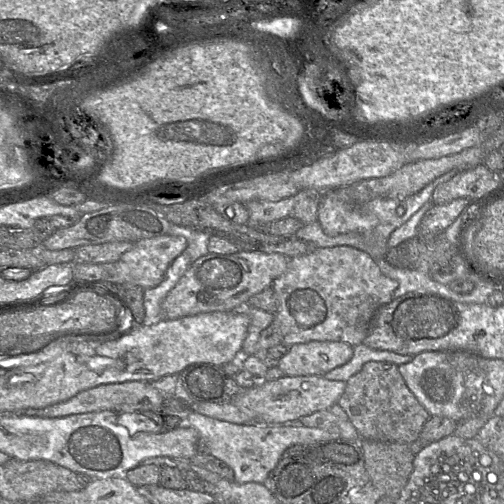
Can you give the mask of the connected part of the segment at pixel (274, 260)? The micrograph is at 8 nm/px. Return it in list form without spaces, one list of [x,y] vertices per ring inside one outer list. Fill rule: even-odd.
[[[239,251],[234,254],[208,253],[198,258],[161,304],[163,319],[177,319],[208,312],[229,312],[247,308],[249,299],[270,287],[288,268],[289,258],[279,253]]]

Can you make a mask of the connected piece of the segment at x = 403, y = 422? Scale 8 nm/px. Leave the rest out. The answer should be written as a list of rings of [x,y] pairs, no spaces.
[[[367,362],[364,364],[357,374],[346,381],[346,387],[338,400],[338,405],[347,414],[362,439],[381,442],[399,442],[410,445],[419,438],[430,417],[429,412],[406,385],[398,366],[389,362]]]

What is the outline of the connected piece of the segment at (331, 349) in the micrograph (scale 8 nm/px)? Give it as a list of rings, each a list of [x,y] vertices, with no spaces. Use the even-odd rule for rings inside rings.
[[[310,341],[288,348],[278,363],[283,376],[323,376],[346,364],[353,356],[353,346],[338,341]]]

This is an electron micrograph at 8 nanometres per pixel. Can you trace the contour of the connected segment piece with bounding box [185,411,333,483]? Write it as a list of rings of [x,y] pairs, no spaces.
[[[190,411],[186,415],[185,424],[194,428],[200,439],[206,441],[209,454],[222,460],[233,469],[234,480],[237,483],[263,483],[288,448],[298,444],[333,439],[332,432],[307,427],[299,421],[284,424],[235,424]]]

